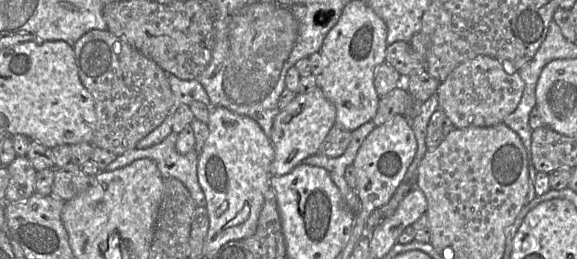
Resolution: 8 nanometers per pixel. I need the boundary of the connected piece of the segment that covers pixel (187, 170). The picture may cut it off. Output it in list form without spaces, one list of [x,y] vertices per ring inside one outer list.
[[[170,133],[161,143],[148,148],[135,148],[123,153],[111,162],[105,171],[113,171],[141,158],[149,158],[156,162],[163,177],[180,180],[189,190],[197,206],[206,208],[204,192],[198,180],[199,153],[193,149],[185,155],[176,150],[179,133]]]

